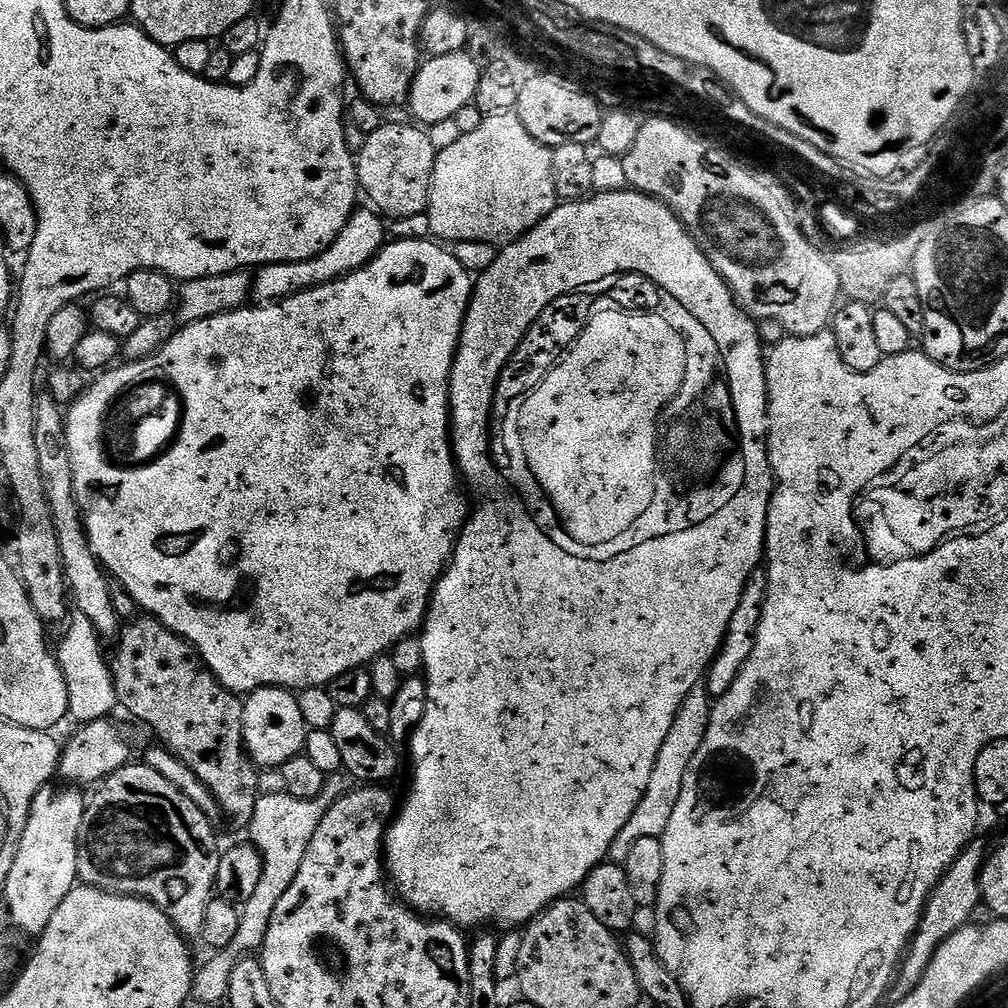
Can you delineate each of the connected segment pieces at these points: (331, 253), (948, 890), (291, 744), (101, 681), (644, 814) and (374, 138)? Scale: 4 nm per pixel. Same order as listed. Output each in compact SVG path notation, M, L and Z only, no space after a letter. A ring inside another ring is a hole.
M365 207L353 212L346 226L342 226L342 234L338 234L338 238L334 238L334 242L330 242L330 246L322 250L322 254L302 262L263 265L255 273L252 282L252 296L260 302L279 302L296 292L349 276L354 270L369 264L386 243L385 221L371 207Z
M973 842L961 852L959 858L948 867L948 872L936 884L936 889L928 900L928 906L924 909L924 916L920 919L920 929L912 937L912 943L902 961L902 967L898 973L894 988L900 996L908 996L920 985L924 979L924 971L930 966L938 946L946 938L967 925L973 918L972 911L982 904L980 894L980 872L984 869L986 848L979 842Z
M260 688L244 700L244 746L253 764L264 770L279 770L304 751L309 728L298 710L296 696L287 688Z
M77 610L67 617L67 624L68 629L65 630L56 652L54 648L54 660L66 680L68 716L76 719L77 725L83 726L95 720L111 717L113 715L111 712L117 711L116 687L112 681L109 661L106 656L104 660L104 652L100 649L102 639L96 632L95 626L86 618L85 614Z
M704 686L695 688L682 702L682 710L678 710L674 726L670 726L668 742L654 762L654 774L650 774L650 786L646 786L646 794L642 802L638 802L634 814L630 814L630 822L622 826L622 834L618 841L621 853L628 852L630 846L638 842L638 838L663 836L666 826L670 826L670 817L674 814L674 806L678 806L679 796L682 795L682 782L686 782L690 762L694 762L694 754L698 754L698 746L702 746L702 738L706 738L712 705L708 689Z
M382 124L374 134L365 137L364 146L356 154L357 183L361 191L370 198L369 203L387 219L410 218L427 211L429 190L432 187L436 150L429 133L417 125Z

